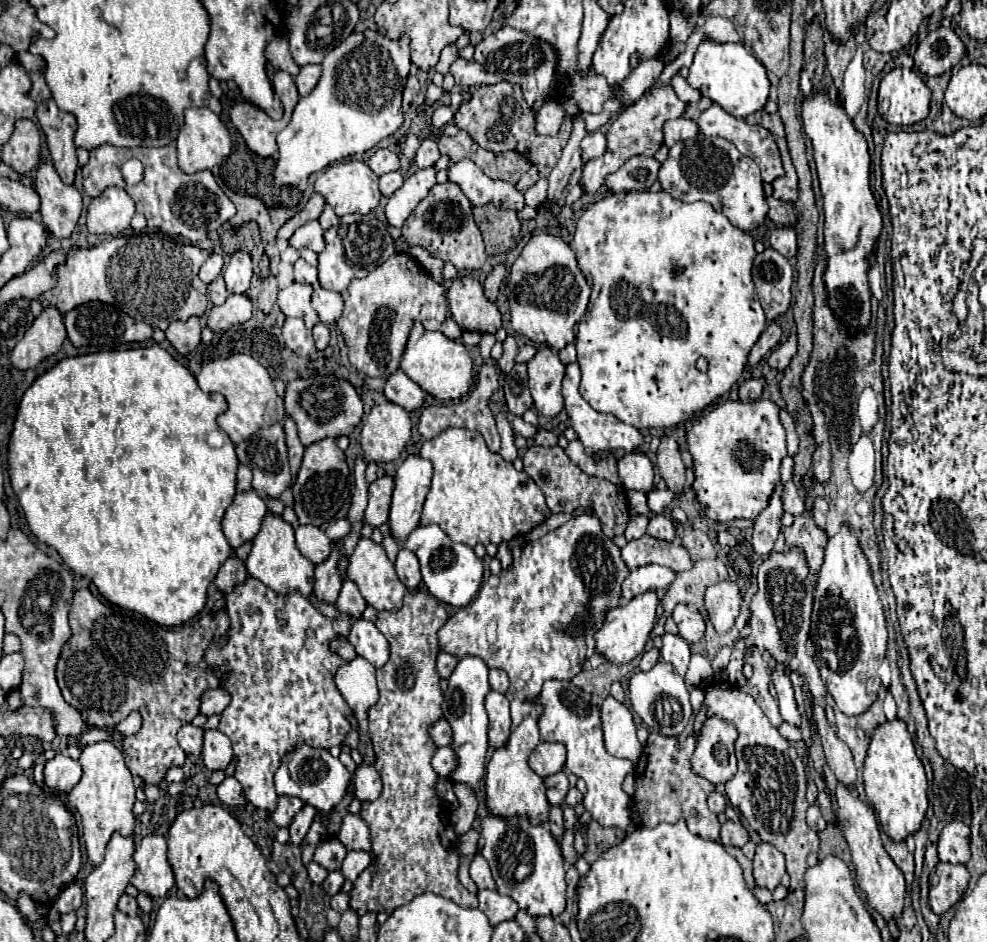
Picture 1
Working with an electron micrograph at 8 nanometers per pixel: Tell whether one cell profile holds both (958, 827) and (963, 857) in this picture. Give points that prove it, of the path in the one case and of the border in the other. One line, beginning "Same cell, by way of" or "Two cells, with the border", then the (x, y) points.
Same cell, by way of (950, 835)

